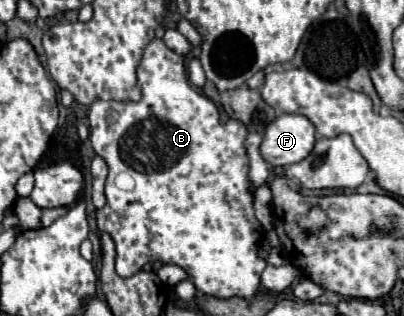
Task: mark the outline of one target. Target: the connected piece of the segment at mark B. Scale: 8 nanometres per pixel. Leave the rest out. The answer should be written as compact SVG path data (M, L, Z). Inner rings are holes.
M153 38L143 56L141 62L137 66L137 86L141 90L141 100L137 102L117 102L117 100L95 100L89 106L89 128L91 128L91 144L97 156L101 156L107 166L109 166L109 176L105 182L105 196L107 196L107 204L97 210L97 226L101 232L109 232L115 240L115 248L117 248L117 258L115 258L115 270L119 276L129 278L135 272L139 272L147 262L153 260L161 260L165 264L175 264L179 268L183 268L189 276L189 280L195 284L195 288L201 294L207 296L215 296L215 298L251 298L259 284L261 284L261 274L267 266L265 260L261 260L257 256L257 248L261 244L261 236L263 236L263 228L257 222L255 214L253 214L253 192L251 186L247 182L247 172L249 172L249 158L247 152L243 148L243 140L247 136L247 128L237 122L237 120L227 120L227 124L219 122L219 110L213 104L213 100L209 100L207 96L199 94L187 80L185 74L185 58L177 52L173 52L171 48L165 46L165 42L161 38Z

